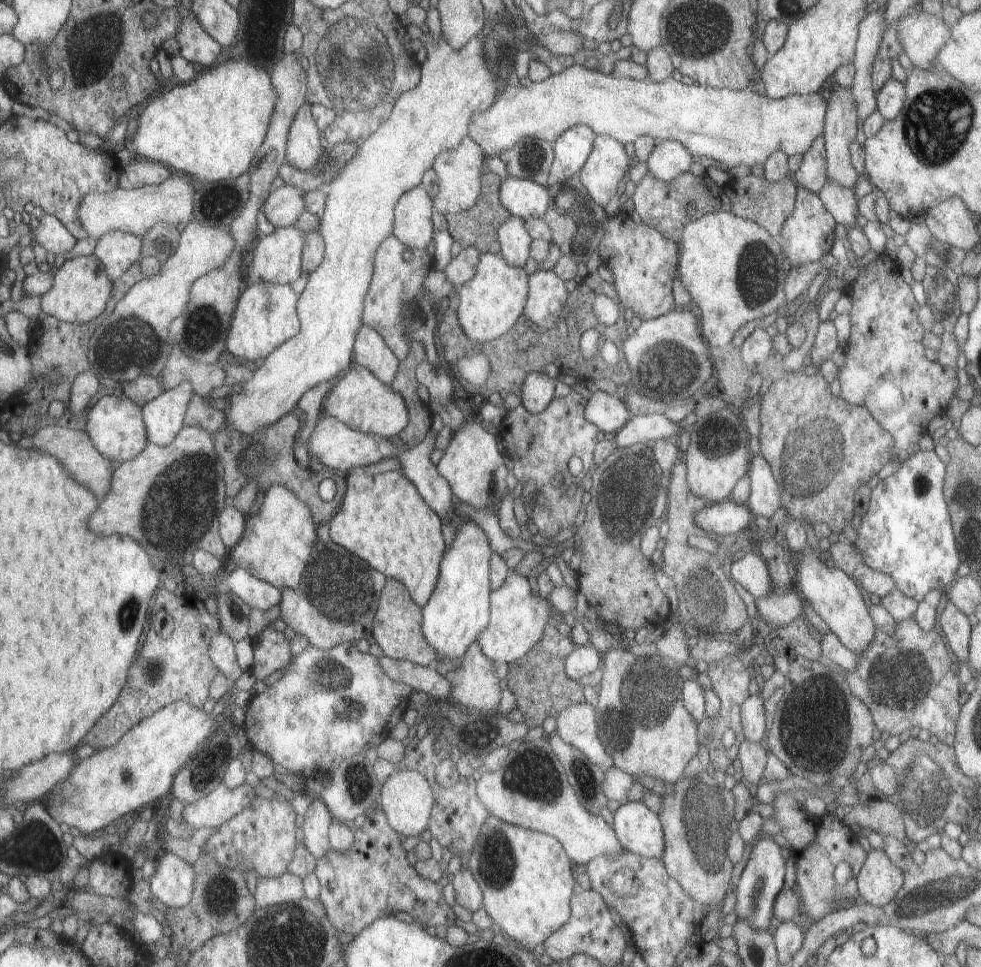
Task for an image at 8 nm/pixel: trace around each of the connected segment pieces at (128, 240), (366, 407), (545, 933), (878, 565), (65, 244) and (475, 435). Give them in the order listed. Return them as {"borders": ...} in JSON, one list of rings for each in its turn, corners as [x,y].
{"borders":[[[[111,232],[97,240],[95,254],[107,264],[109,274],[119,280],[127,268],[143,260],[145,238],[129,232]]],[[[353,364],[349,374],[335,386],[331,396],[327,398],[327,416],[337,416],[355,430],[363,430],[367,434],[379,434],[391,440],[397,440],[397,434],[409,426],[409,408],[403,394],[395,392],[393,386],[381,382],[369,368]]],[[[487,816],[475,848],[467,856],[469,870],[483,890],[483,908],[515,946],[533,950],[571,918],[571,898],[577,868],[557,838],[513,826],[499,816]]],[[[919,450],[911,458],[907,458],[899,470],[871,490],[871,506],[869,512],[861,518],[857,528],[857,542],[837,542],[831,544],[827,554],[835,562],[835,568],[849,574],[853,580],[861,582],[865,592],[875,592],[879,598],[887,596],[891,590],[901,590],[909,598],[921,602],[927,592],[941,590],[947,592],[949,586],[957,580],[957,568],[961,564],[959,558],[959,536],[955,536],[949,506],[943,498],[943,482],[945,482],[945,464],[933,450]]],[[[45,214],[37,232],[33,232],[33,242],[41,244],[47,252],[67,254],[79,244],[79,238],[59,216]]],[[[473,414],[465,420],[465,424],[453,432],[451,442],[445,448],[443,458],[439,460],[437,468],[439,474],[449,482],[453,496],[459,502],[467,502],[473,508],[485,508],[493,506],[501,494],[507,490],[505,476],[507,476],[507,466],[503,464],[503,456],[499,454],[499,440],[485,430],[485,424]]]]}

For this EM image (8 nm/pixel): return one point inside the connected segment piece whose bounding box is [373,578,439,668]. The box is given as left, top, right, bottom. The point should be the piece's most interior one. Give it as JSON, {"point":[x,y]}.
{"point":[398,627]}

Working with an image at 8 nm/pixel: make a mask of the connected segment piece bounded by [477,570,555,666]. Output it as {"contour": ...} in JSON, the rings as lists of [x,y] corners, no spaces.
{"contour":[[[509,570],[501,588],[491,590],[491,620],[479,632],[477,642],[481,644],[483,654],[497,666],[511,664],[525,656],[543,638],[543,630],[553,612],[555,608],[551,602],[531,590],[527,576],[521,576],[517,570]]]}

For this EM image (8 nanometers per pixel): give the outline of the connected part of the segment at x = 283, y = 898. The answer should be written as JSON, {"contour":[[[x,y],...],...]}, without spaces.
{"contour":[[[287,872],[287,874],[279,876],[279,878],[255,880],[253,888],[255,888],[259,908],[301,902],[303,898],[307,898],[305,880],[301,876],[295,876],[293,872]]]}

